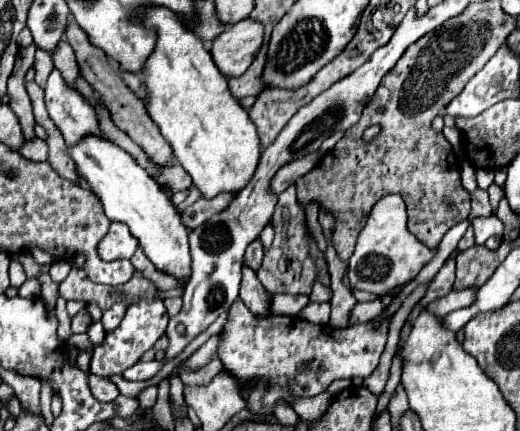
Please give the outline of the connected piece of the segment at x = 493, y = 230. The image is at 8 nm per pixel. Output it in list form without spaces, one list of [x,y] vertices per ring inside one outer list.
[[[477,216],[473,218],[473,228],[475,228],[475,242],[483,244],[487,238],[503,234],[503,222],[493,220],[493,216]]]

